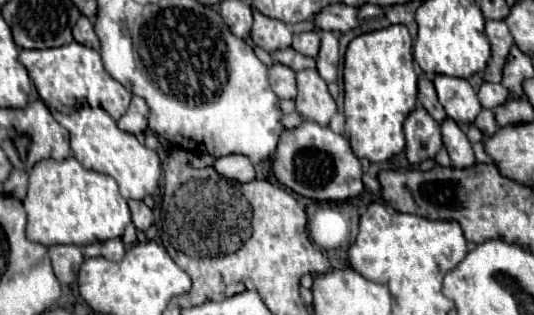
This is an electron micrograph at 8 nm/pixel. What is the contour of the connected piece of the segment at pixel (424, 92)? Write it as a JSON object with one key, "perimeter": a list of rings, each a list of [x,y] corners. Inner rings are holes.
{"perimeter":[[[419,74],[419,82],[417,82],[417,98],[419,98],[421,106],[423,106],[437,122],[441,122],[443,118],[447,118],[443,106],[441,106],[439,100],[437,100],[435,86],[433,86],[433,82],[431,82],[425,74]]]}

